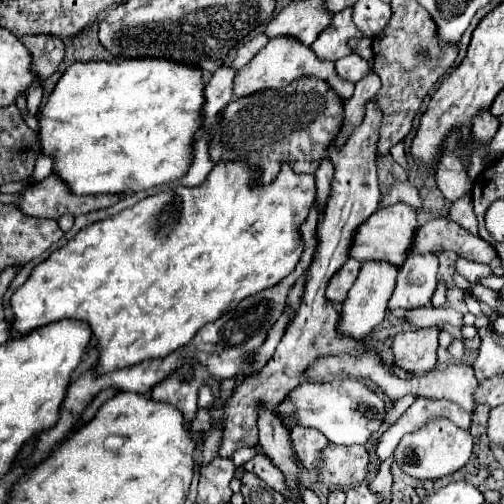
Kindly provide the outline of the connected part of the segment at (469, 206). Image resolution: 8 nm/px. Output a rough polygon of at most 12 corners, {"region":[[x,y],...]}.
{"region":[[471,196],[459,198],[449,208],[449,218],[477,234]]}

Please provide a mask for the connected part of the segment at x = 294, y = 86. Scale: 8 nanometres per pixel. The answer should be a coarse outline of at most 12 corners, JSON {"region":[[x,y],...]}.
{"region":[[303,76],[233,100],[209,136],[215,164],[315,174],[343,100]]}

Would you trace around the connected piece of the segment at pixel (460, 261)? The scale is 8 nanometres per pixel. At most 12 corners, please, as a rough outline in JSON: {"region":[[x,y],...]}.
{"region":[[457,258],[457,270],[471,284],[481,276],[489,276],[487,264]]}

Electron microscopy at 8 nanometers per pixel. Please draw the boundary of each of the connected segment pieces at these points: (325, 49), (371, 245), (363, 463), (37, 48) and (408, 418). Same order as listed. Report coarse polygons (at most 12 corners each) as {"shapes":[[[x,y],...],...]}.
{"shapes":[[[353,6],[333,14],[311,44],[319,60],[351,54],[349,38],[363,36]],[[379,208],[357,228],[357,262],[405,262],[417,230],[415,208]],[[329,444],[319,474],[329,488],[351,486],[369,474],[361,446]],[[21,36],[33,76],[49,78],[63,60],[57,36]],[[417,398],[383,434],[375,464],[383,464],[399,440],[443,416],[471,428],[471,414],[449,400]]]}

